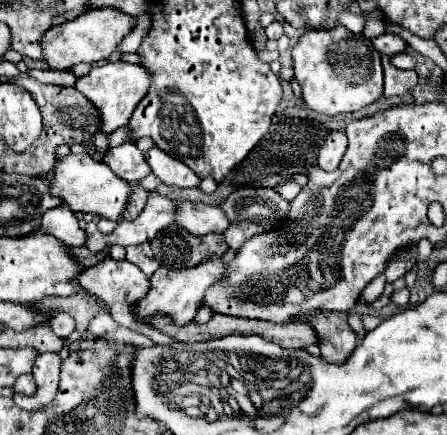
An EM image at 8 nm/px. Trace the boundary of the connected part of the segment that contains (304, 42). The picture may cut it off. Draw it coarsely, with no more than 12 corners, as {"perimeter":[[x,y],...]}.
{"perimeter":[[344,26],[292,50],[302,100],[318,114],[382,96],[380,52]]}

